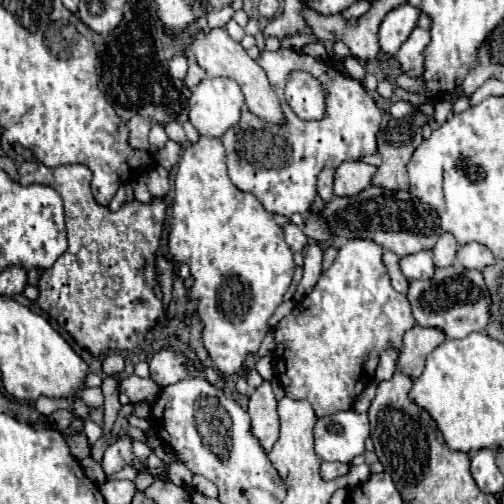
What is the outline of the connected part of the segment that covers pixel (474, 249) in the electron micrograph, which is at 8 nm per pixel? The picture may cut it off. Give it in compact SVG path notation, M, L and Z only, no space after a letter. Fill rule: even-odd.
M466 243L462 247L458 247L458 253L456 253L456 259L468 267L468 269L482 269L486 267L488 263L492 263L494 255L480 243Z

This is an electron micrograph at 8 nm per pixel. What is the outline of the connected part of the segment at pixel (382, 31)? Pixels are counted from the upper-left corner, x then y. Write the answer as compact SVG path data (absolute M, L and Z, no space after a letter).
M404 3L404 5L398 5L396 9L392 9L382 19L380 29L378 29L378 43L380 43L380 51L386 59L396 55L400 45L408 39L408 35L416 27L418 17L420 17L420 11L416 7L412 7L410 3Z

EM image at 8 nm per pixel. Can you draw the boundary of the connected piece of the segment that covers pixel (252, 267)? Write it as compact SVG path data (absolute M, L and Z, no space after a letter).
M200 137L196 143L190 143L182 149L182 155L180 155L180 165L178 165L178 173L176 173L176 195L174 195L174 203L172 203L172 221L170 221L170 233L168 233L168 253L170 253L170 259L174 263L188 263L190 265L190 277L194 279L192 287L186 291L186 299L188 301L196 301L198 307L196 307L196 313L198 313L198 319L202 321L202 341L204 341L204 347L210 355L210 359L214 361L216 369L222 373L222 375L234 375L246 355L250 353L256 353L262 339L266 337L266 333L270 331L268 327L268 319L270 315L276 311L276 307L284 301L284 293L288 291L290 283L292 283L292 277L294 277L294 259L292 259L292 251L290 247L286 245L284 241L284 233L282 233L282 227L276 225L274 217L270 211L266 211L262 207L262 203L252 195L252 193L244 193L240 189L236 189L228 177L228 169L226 169L226 163L224 163L224 145L220 143L220 139L214 139L214 137Z

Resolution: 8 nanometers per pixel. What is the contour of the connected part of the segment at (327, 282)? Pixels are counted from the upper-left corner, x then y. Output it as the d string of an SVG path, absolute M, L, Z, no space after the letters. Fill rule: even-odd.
M350 239L344 247L340 247L332 267L320 275L316 287L302 299L302 303L294 305L294 311L288 317L280 319L272 329L276 343L272 365L276 377L282 383L286 397L310 401L316 417L350 411L356 397L374 379L380 351L390 345L400 349L402 335L414 325L408 299L404 299L404 293L394 291L390 285L388 271L384 271L382 263L382 253L384 247L378 243L368 239Z

